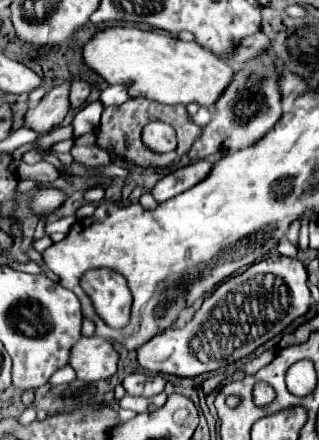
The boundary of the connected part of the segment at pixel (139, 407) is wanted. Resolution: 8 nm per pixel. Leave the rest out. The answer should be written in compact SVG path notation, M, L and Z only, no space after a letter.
M160 392L152 398L132 398L132 396L124 396L119 400L119 408L134 410L134 412L150 412L160 408L166 402L166 392Z

